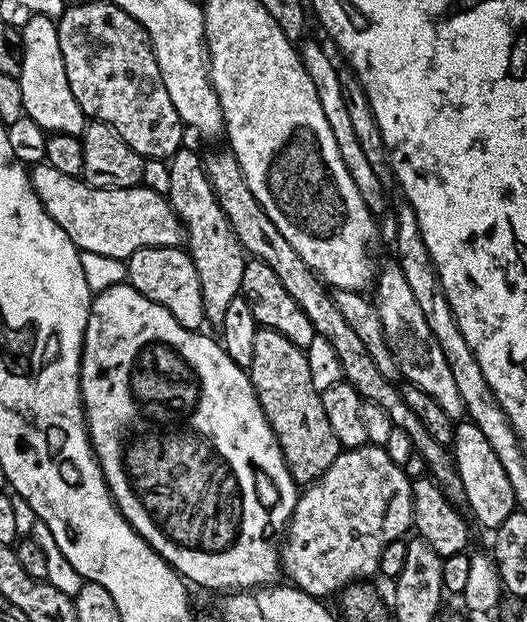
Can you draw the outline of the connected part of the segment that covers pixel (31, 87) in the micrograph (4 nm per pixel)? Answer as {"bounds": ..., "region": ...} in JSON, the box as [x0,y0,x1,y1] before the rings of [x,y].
{"bounds":[18,16,88,137],"region":[[[33,16],[22,28],[22,41],[24,42],[24,62],[18,75],[18,81],[20,82],[20,90],[24,90],[26,115],[32,118],[32,122],[39,124],[47,134],[62,133],[81,137],[88,118],[80,110],[76,98],[72,98],[72,86],[68,86],[68,74],[64,70],[64,54],[60,54],[57,23],[48,16]]]}

